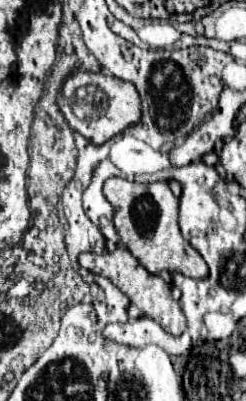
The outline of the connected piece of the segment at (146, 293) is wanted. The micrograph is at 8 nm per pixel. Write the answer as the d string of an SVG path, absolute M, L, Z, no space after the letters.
M118 246L114 252L102 252L102 254L82 252L78 256L78 262L80 262L82 268L112 280L130 298L130 302L142 310L144 316L158 322L166 332L170 332L174 336L180 336L184 332L186 318L184 318L184 312L182 312L180 304L170 294L170 284L162 276L150 274L144 266L140 266L140 262L130 254L130 250L126 246Z

